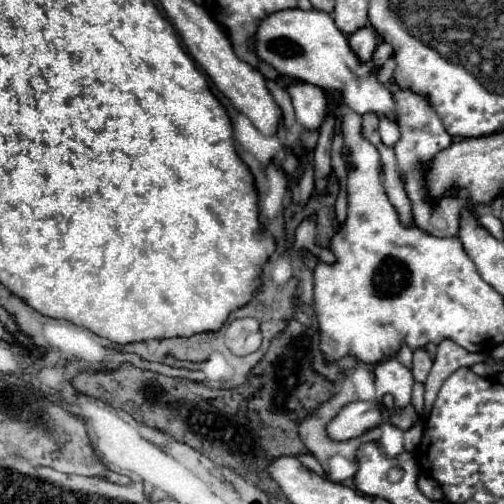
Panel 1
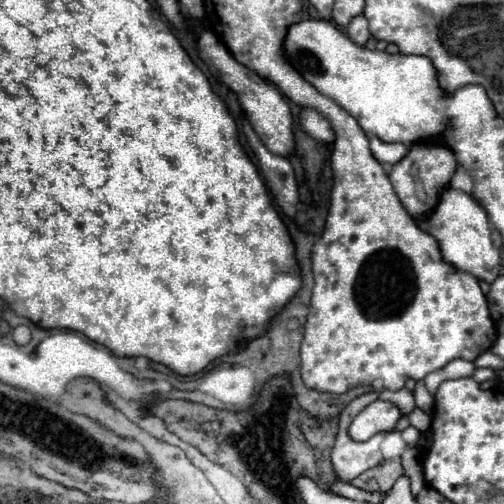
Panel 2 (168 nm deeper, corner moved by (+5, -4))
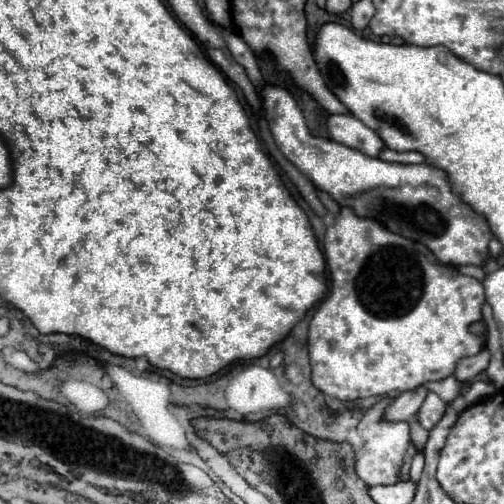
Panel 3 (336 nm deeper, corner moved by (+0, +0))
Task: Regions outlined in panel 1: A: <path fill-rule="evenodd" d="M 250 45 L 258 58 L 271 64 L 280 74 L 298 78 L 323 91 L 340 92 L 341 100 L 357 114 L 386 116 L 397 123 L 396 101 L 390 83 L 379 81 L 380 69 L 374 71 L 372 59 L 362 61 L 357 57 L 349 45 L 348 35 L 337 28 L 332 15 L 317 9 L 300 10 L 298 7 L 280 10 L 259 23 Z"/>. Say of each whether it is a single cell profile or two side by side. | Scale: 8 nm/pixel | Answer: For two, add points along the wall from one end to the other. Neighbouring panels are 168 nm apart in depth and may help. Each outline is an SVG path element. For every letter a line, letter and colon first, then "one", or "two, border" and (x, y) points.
A: one

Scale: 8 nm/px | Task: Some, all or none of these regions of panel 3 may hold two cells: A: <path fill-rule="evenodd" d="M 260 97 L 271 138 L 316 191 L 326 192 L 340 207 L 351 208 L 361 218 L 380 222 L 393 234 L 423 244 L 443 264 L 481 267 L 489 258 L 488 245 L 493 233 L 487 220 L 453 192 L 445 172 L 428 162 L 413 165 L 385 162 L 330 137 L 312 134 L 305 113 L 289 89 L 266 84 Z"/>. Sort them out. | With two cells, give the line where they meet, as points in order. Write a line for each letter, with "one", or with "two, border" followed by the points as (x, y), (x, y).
A: one

